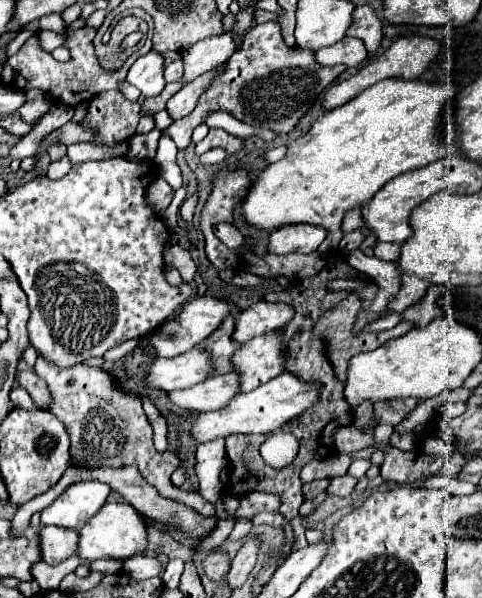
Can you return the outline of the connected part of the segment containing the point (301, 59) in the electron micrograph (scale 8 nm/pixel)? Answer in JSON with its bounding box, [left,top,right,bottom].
[164,20,344,150]

